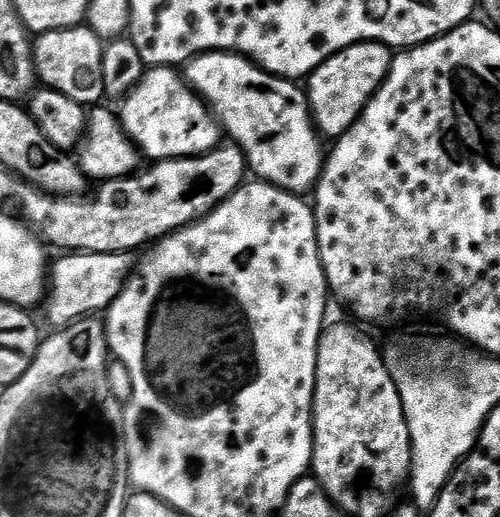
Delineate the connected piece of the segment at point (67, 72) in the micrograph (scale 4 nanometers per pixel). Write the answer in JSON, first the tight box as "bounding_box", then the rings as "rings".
{"bounding_box":[31,27,106,107],"rings":[[[74,27],[71,29],[56,29],[40,34],[31,45],[32,72],[41,76],[42,86],[59,91],[73,101],[78,101],[83,107],[93,107],[98,104],[100,97],[106,96],[103,83],[103,51],[105,45],[95,30],[88,27]]]}

